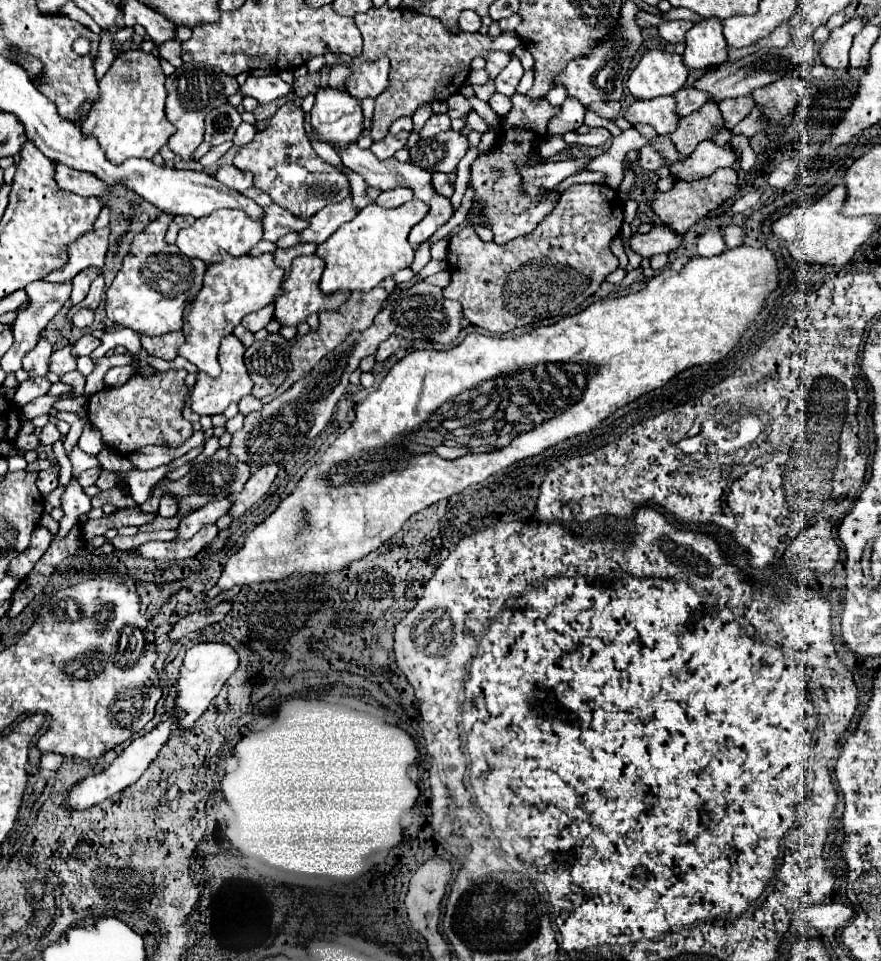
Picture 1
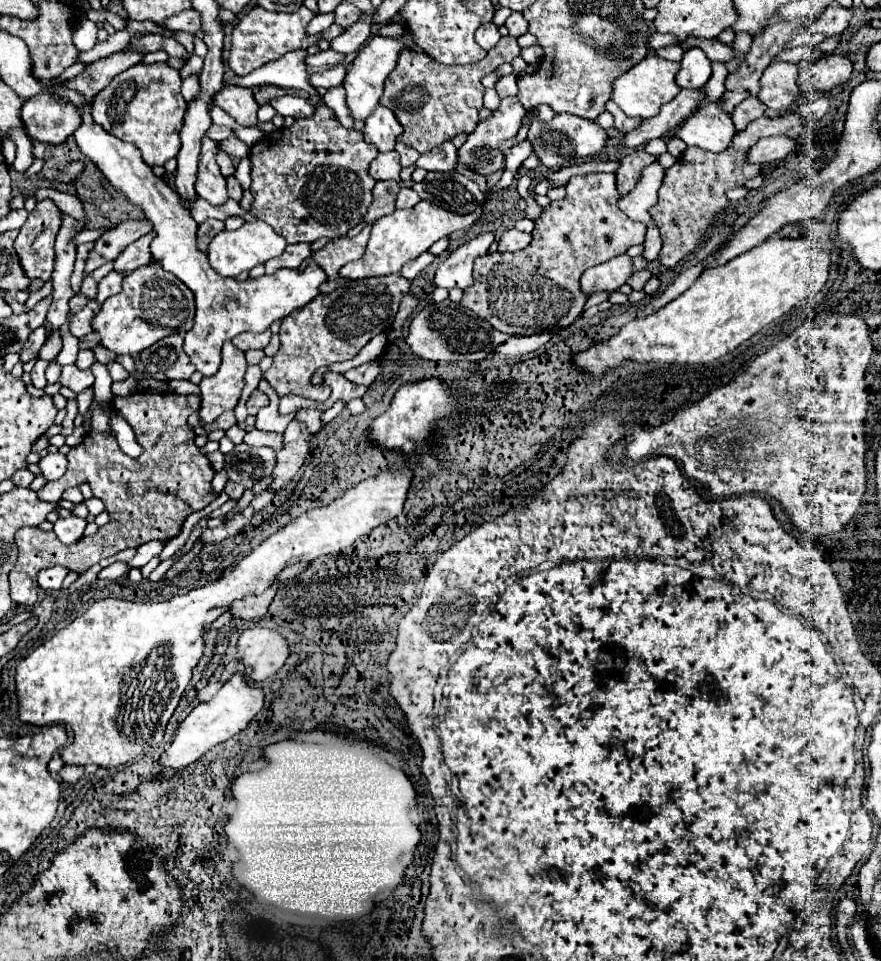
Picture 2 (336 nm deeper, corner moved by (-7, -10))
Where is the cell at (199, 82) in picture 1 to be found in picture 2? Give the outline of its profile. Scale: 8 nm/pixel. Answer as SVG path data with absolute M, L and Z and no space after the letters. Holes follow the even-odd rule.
M210 138L202 140L196 194L208 200L210 204L224 204L228 200L226 180L220 174L220 168L216 164L216 142L212 142Z

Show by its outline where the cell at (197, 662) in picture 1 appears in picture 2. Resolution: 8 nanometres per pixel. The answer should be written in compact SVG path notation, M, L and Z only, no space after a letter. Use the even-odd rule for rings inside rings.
M260 626L242 632L238 640L238 656L252 668L250 678L260 682L282 668L290 656L290 648L276 630Z

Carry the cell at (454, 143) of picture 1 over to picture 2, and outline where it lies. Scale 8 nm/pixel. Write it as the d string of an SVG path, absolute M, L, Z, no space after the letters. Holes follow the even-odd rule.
M516 96L504 98L504 100L500 102L500 108L494 110L494 112L488 116L488 120L480 122L478 128L476 128L476 132L470 134L468 140L464 142L464 146L458 150L460 162L466 164L466 166L470 166L472 170L476 170L476 172L482 174L482 176L488 176L488 174L500 170L502 164L504 164L504 154L498 150L498 144L504 142L504 140L508 140L508 138L514 138L514 136L518 134L518 130L520 130L520 120L522 120L524 114L526 114L526 110L524 110L524 106L520 104L520 100L518 100Z

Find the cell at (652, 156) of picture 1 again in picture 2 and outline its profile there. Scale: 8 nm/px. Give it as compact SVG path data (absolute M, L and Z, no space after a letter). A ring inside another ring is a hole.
M634 150L630 152L628 156L624 156L620 160L620 168L614 172L616 176L616 186L618 186L618 192L620 194L630 194L634 190L634 186L638 184L640 180L640 174L642 174L642 168L652 164L656 158L650 156L648 152L644 150Z

